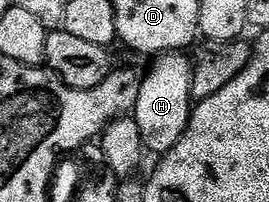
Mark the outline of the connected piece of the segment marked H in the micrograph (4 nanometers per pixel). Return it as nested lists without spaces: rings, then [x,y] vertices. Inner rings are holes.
[[[184,52],[163,53],[149,69],[149,74],[141,77],[141,90],[137,100],[137,108],[131,116],[139,123],[139,135],[143,135],[143,143],[150,154],[164,155],[179,143],[189,125],[189,114],[194,104],[191,83],[193,67],[190,58]]]

